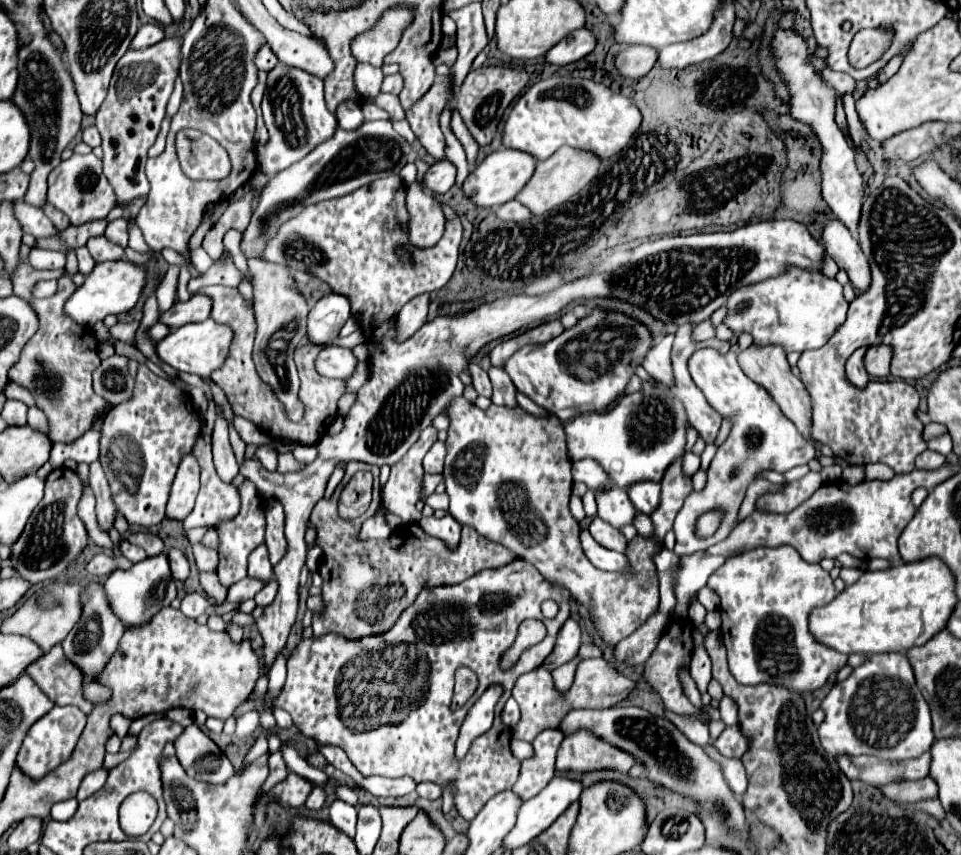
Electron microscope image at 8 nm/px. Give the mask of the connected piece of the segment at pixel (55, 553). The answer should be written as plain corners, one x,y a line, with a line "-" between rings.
67,467
53,469
45,479
45,497
31,513
25,531
11,547
11,565
31,583
41,583
61,575
87,547
87,529
77,515
77,505
83,497
79,475

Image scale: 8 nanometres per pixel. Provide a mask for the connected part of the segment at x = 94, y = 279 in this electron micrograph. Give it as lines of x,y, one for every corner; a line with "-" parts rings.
125,259
97,263
91,275
85,279
85,283
77,287
75,293
65,301
63,313
67,313
67,317
77,321
77,325
93,327
97,321
103,321
107,315
119,315
131,311
139,301
143,285
145,285
145,271
141,269
141,265
129,263

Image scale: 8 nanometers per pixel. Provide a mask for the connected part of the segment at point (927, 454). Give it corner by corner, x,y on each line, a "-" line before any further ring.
931,449
923,451
915,461
917,469
939,469
943,463
945,463
945,455
941,455
937,451
931,451

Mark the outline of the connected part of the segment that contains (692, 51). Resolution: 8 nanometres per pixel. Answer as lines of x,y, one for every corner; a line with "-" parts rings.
729,3
729,7
721,9
715,15
715,21
711,29
685,43
675,43
659,51
659,65
667,69
683,69
691,63
701,63
705,59
713,59
721,51
727,49
727,45
733,39
733,21
735,21
735,7

